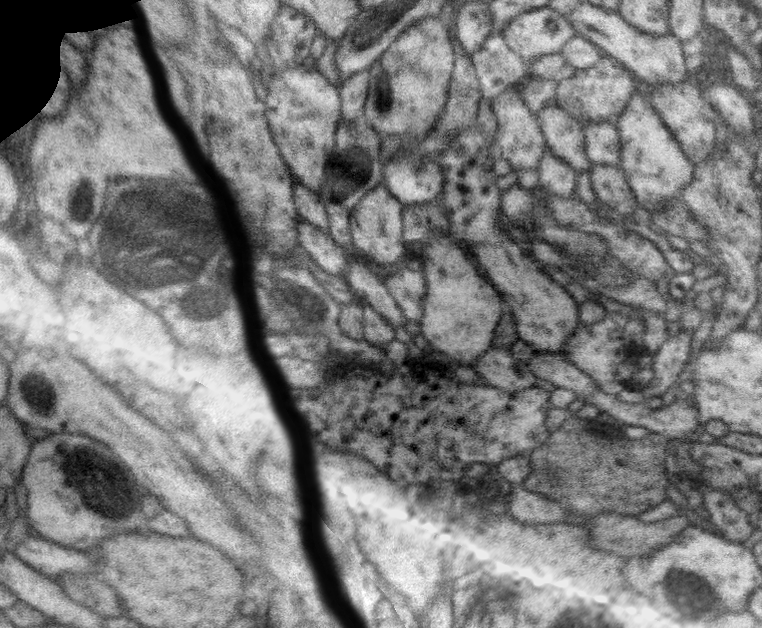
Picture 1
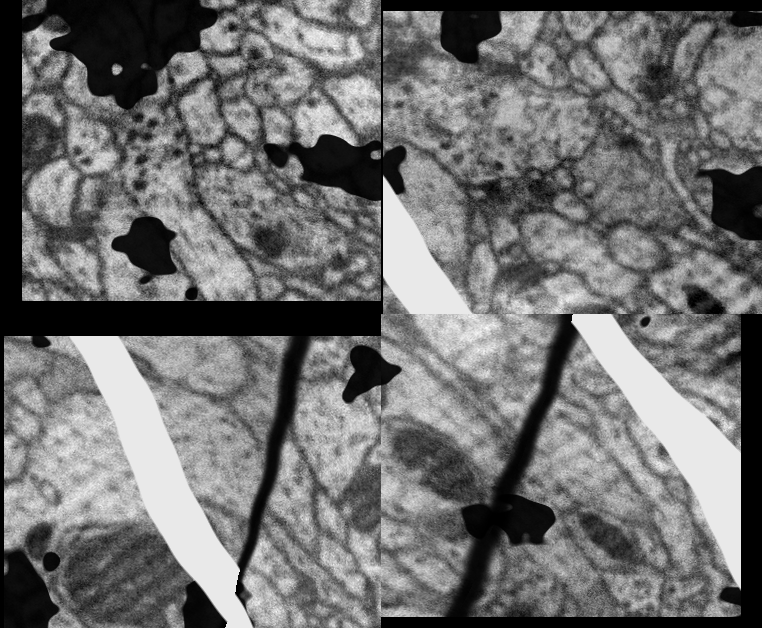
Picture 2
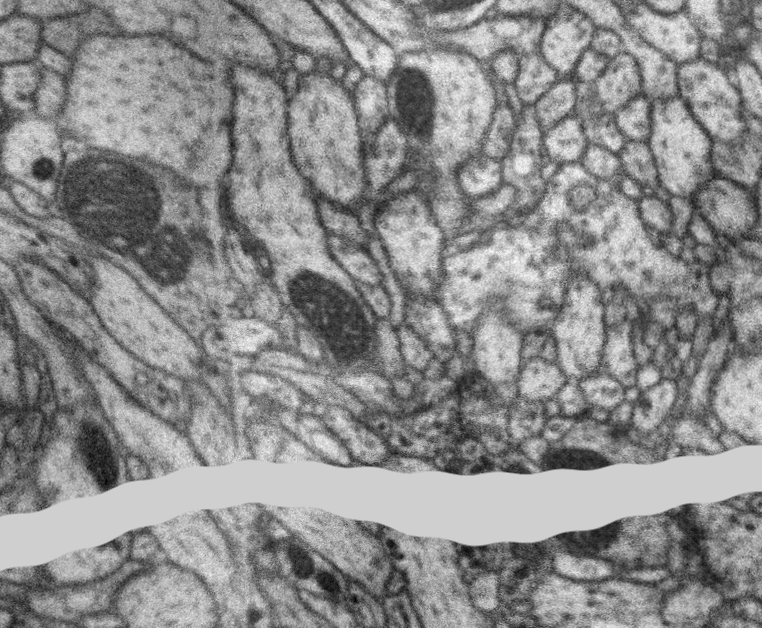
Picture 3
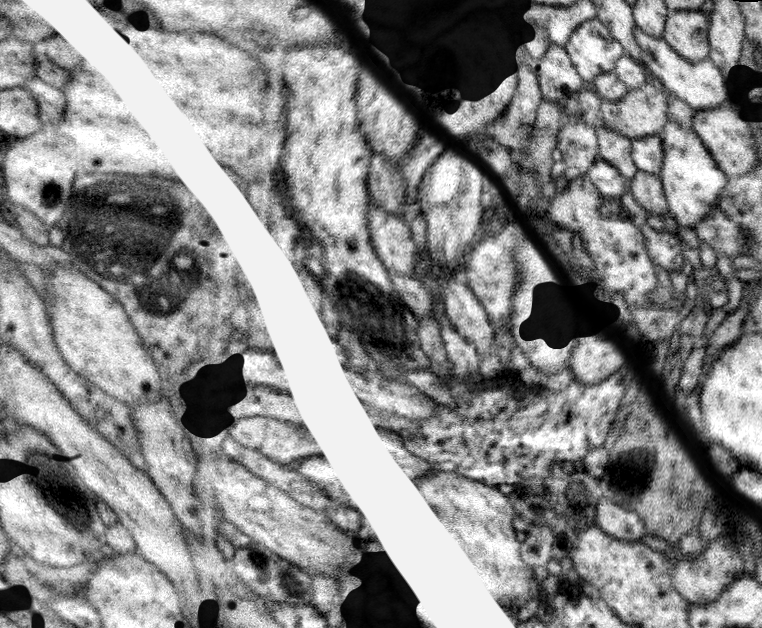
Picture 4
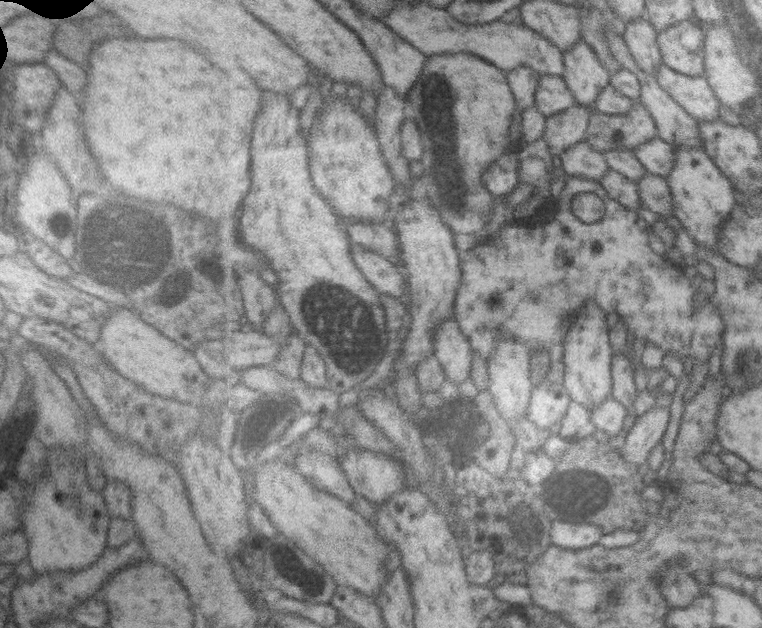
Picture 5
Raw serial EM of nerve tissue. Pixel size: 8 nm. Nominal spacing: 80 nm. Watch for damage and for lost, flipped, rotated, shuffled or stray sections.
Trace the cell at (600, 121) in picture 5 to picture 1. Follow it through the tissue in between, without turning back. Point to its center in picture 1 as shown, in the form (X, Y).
(602, 94)

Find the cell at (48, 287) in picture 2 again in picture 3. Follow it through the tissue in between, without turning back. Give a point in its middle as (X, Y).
(416, 356)

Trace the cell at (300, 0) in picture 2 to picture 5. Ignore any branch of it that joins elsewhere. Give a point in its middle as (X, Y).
(691, 64)

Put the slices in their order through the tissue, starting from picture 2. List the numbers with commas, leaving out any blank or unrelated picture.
2, 1, 4, 3, 5

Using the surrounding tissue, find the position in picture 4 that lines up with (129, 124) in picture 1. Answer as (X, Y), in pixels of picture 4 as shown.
(97, 132)

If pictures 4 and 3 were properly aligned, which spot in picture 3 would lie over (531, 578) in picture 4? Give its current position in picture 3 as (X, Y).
(477, 622)

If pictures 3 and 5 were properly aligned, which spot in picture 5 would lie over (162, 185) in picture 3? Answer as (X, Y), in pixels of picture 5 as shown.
(176, 222)

